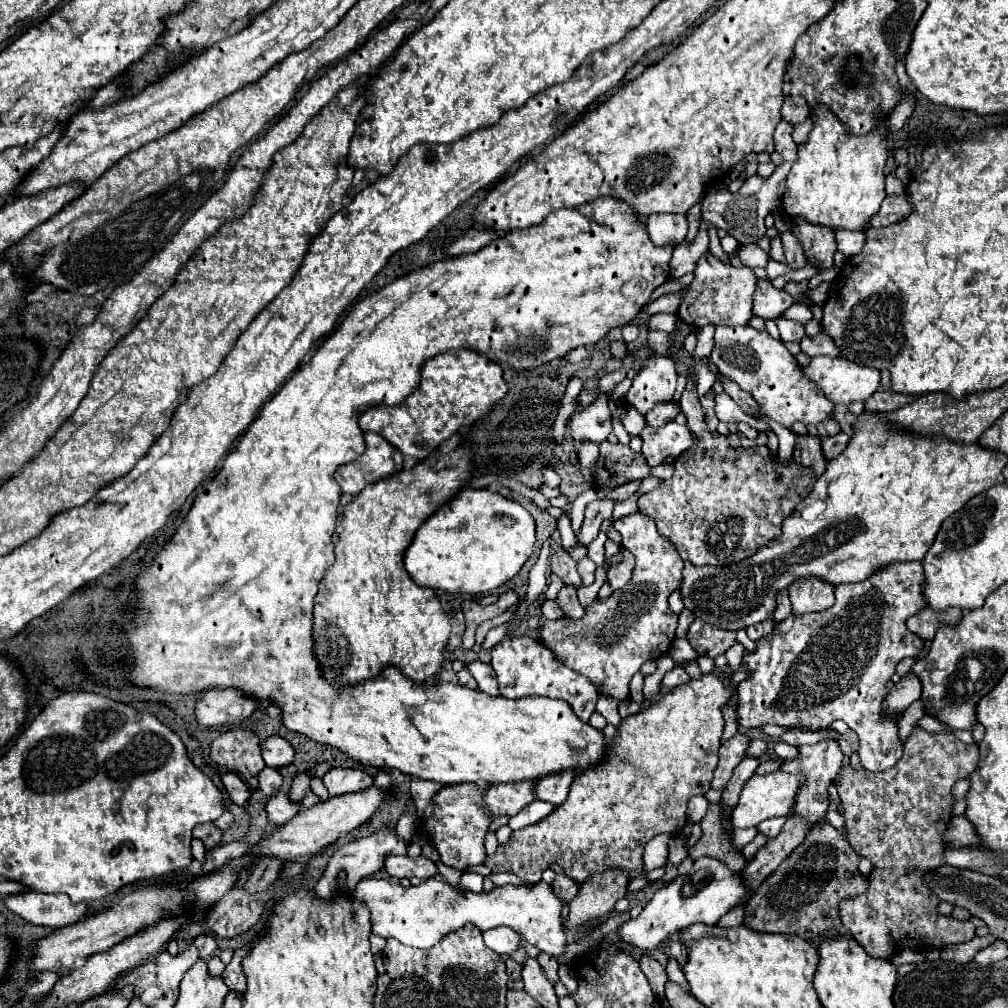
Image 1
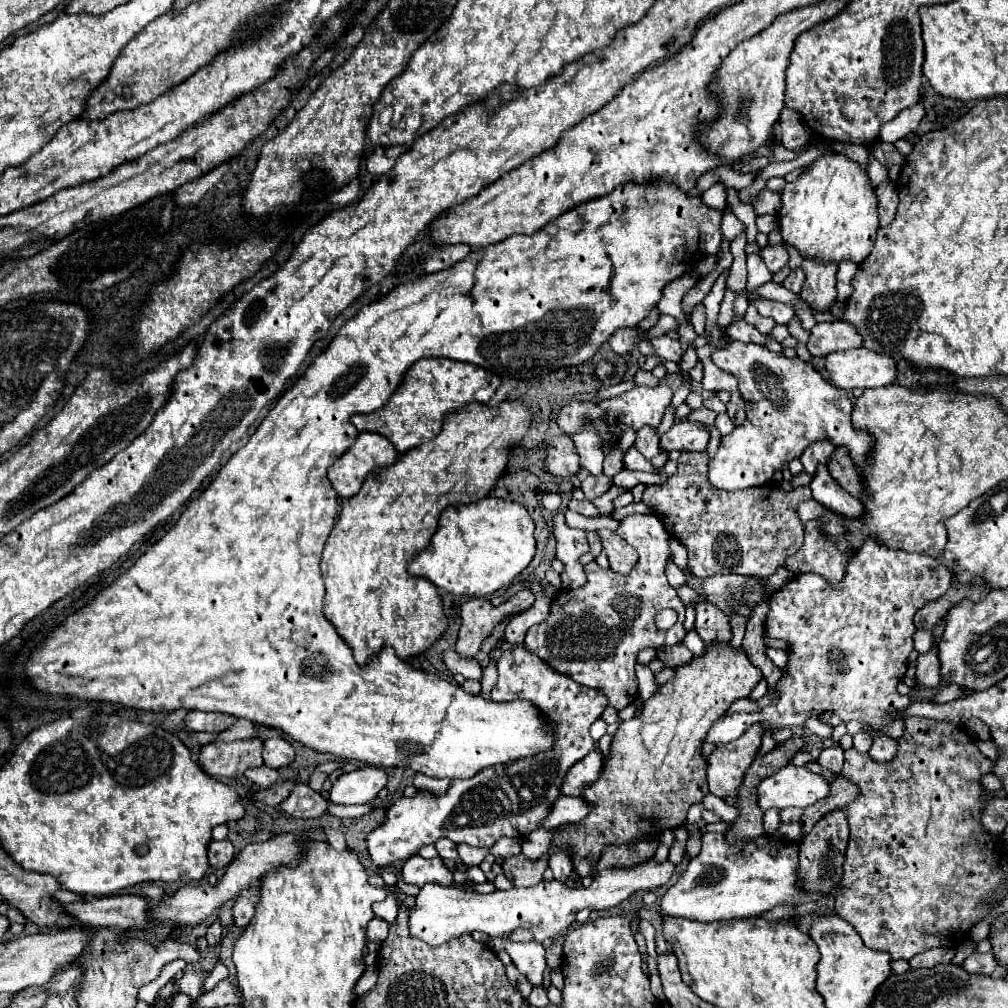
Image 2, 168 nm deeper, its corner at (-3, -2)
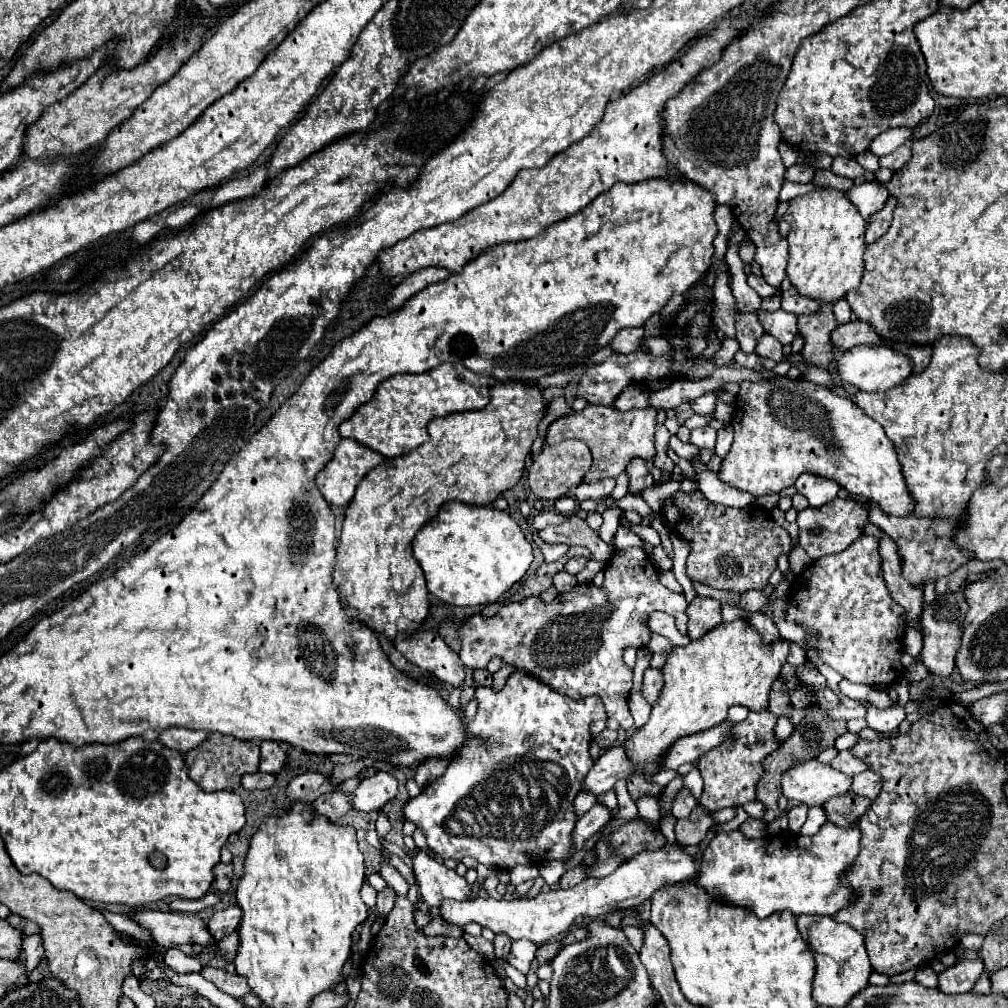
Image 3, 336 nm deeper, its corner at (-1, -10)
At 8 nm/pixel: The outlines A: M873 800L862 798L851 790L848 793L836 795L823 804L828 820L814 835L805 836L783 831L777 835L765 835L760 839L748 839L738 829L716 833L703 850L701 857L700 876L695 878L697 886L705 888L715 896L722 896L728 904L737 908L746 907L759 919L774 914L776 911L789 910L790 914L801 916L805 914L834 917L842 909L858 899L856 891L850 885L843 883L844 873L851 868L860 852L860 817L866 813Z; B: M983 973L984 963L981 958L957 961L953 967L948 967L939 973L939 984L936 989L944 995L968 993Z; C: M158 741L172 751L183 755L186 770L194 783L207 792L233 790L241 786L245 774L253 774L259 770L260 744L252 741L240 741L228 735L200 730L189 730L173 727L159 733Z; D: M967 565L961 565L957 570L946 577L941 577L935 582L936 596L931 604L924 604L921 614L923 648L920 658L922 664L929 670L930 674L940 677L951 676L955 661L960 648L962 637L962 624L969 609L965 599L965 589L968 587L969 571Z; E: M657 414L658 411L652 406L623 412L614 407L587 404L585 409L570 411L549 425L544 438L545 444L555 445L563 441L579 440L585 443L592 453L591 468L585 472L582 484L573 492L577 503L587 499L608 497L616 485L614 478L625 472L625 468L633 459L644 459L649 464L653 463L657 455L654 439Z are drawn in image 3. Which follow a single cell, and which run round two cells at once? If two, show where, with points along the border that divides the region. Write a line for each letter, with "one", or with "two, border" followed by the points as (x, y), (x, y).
A: two, border (859, 818), (853, 818), (845, 826), (839, 826), (831, 820), (827, 820)
B: one
C: two, border (208, 732), (199, 744), (183, 755)
D: two, border (967, 582), (956, 590), (936, 594)
E: two, border (613, 479), (606, 477), (593, 482), (582, 483)

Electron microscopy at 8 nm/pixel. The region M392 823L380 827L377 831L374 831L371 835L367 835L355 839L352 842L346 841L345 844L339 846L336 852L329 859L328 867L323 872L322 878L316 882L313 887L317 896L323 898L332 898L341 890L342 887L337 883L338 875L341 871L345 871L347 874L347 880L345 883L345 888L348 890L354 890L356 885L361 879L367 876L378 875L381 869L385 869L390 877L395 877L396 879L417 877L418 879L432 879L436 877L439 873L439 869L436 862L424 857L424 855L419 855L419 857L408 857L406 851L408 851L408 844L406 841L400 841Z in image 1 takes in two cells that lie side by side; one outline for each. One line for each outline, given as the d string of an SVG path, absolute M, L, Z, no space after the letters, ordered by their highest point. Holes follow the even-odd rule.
M392 823L380 827L377 831L374 831L371 835L367 835L355 839L352 842L346 841L345 844L339 846L336 852L332 855L332 858L329 859L328 867L323 872L322 878L316 882L316 885L313 887L317 896L323 898L332 898L341 890L342 887L337 883L338 875L341 871L345 871L347 874L347 880L345 883L345 888L348 890L354 890L356 885L361 879L366 878L367 876L378 875L380 870L383 869L387 857L391 856L407 856L406 851L408 851L408 844L406 841L400 841Z
M419 855L419 857L391 856L387 857L383 869L390 877L396 879L417 877L418 879L432 879L439 873L438 863Z

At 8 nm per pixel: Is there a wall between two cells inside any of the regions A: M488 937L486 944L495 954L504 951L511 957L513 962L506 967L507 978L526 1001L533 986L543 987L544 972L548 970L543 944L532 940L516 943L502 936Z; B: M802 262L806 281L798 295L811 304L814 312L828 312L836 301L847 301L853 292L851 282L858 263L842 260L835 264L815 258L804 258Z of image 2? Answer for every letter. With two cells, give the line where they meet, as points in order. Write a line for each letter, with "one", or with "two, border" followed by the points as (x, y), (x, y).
A: two, border (512, 964), (522, 974), (534, 985)
B: two, border (838, 264), (834, 284), (836, 300)

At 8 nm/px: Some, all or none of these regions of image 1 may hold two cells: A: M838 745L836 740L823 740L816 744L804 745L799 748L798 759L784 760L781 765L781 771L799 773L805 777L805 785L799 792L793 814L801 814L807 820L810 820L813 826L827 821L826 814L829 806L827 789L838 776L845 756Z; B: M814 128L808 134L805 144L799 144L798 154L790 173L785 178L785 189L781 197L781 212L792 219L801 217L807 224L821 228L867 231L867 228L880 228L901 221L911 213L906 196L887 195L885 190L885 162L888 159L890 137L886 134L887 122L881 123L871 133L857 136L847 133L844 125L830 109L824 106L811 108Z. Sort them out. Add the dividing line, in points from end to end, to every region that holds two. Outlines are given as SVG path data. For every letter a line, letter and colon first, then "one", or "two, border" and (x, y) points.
A: one
B: two, border (887, 195), (881, 201), (878, 210), (869, 221), (869, 227)

